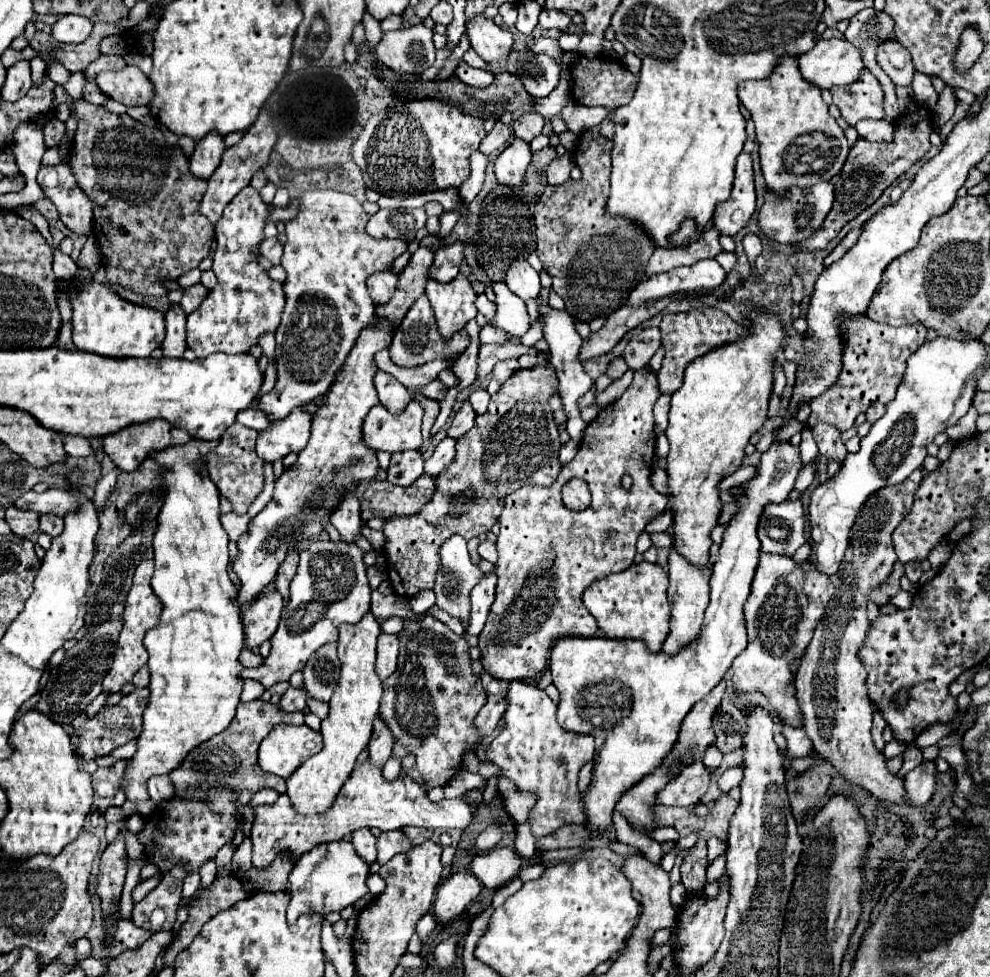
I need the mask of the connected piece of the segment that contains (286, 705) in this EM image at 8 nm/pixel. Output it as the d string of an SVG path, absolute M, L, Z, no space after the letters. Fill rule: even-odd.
M289 688L283 694L279 706L285 712L301 712L307 706L307 692L303 688Z

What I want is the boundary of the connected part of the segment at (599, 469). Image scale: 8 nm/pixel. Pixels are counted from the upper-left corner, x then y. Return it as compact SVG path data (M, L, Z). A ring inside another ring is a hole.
M647 368L637 370L633 374L631 386L623 392L623 396L605 406L599 416L587 426L577 456L563 466L553 486L523 486L521 490L515 490L505 498L505 508L499 518L501 532L495 542L499 554L499 560L495 564L499 576L497 594L477 644L481 650L481 664L493 678L509 682L513 678L523 680L539 676L547 668L549 652L559 638L591 638L597 634L597 622L583 606L583 592L591 582L629 568L633 564L639 534L655 516L659 516L667 508L665 494L659 494L649 482L655 458L653 406L659 394L657 374ZM623 474L629 474L633 478L629 490L621 486ZM571 478L581 478L589 484L593 496L589 508L577 512L569 510L563 504L561 486Z

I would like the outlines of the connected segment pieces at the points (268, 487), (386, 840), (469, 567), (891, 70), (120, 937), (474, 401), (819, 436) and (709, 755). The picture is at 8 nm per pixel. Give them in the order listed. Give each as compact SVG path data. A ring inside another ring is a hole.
M265 464L263 468L265 468L265 488L263 488L263 492L255 498L255 502L251 504L251 508L249 508L249 512L247 512L251 518L269 504L271 494L273 494L273 480L275 480L275 476L273 476L273 466L271 466L271 464Z
M393 830L393 832L383 832L377 838L377 862L379 864L387 864L393 856L409 852L413 848L411 840L401 832L401 830Z
M451 536L449 540L443 542L441 550L439 550L439 558L441 558L441 568L435 574L435 596L437 596L437 606L445 612L449 612L451 616L459 618L459 620L469 620L471 614L471 602L469 602L469 592L473 590L473 586L481 580L481 570L471 562L471 556L467 552L465 546L465 538L463 536Z
M885 42L877 52L877 62L897 86L909 86L915 74L915 66L911 62L911 54L901 48L899 42Z
M119 918L117 930L115 930L115 934L113 934L113 940L111 940L111 952L103 952L103 956L115 958L115 956L119 956L123 950L141 946L141 942L145 942L149 936L151 936L151 932L133 926L131 920Z
M477 388L471 396L469 396L469 402L473 406L473 410L481 416L487 412L487 406L489 406L489 392L483 390L483 388Z
M821 424L813 428L813 438L819 446L819 454L827 456L829 460L837 460L841 466L847 458L847 448L841 442L841 434L837 430L833 430L833 426L829 424Z
M711 744L711 746L705 750L703 762L705 762L705 766L709 766L709 768L719 768L719 766L721 766L721 758L723 758L723 754L719 752L719 748L717 748L715 744Z

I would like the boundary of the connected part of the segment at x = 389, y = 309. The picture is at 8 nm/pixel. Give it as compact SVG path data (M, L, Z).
M417 248L409 264L399 274L393 298L387 304L377 306L379 314L385 314L387 318L403 318L407 314L411 304L425 292L425 284L429 280L429 268L433 266L433 256L435 252L431 248Z

